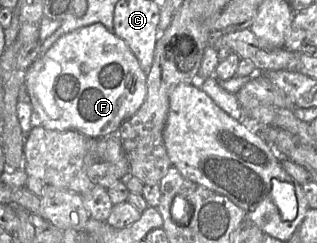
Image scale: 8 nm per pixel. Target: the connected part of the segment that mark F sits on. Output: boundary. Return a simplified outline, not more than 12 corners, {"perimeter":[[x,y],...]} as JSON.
{"perimeter":[[61,36],[23,85],[43,127],[117,134],[146,98],[124,40]]}

